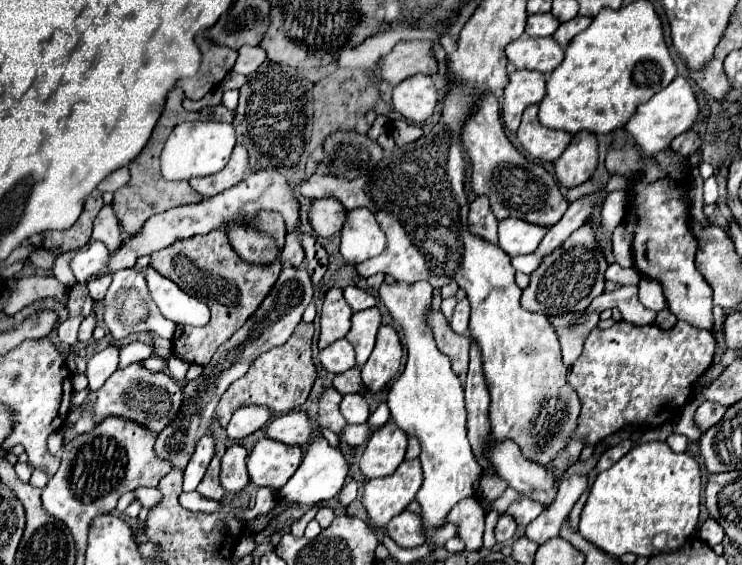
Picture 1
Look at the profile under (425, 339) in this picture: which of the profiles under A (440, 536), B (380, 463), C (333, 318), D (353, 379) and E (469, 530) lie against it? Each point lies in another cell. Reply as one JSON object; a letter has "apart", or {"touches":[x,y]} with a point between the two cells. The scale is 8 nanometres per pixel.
{"A":{"touches":[435,528]},"B":{"touches":[399,427]},"C":"apart","D":"apart","E":{"touches":[456,504]}}

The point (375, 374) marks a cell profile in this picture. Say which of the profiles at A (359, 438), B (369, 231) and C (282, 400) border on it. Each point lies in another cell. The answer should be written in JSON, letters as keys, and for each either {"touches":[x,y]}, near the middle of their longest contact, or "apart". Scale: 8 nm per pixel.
{"A":"apart","B":"apart","C":"apart"}

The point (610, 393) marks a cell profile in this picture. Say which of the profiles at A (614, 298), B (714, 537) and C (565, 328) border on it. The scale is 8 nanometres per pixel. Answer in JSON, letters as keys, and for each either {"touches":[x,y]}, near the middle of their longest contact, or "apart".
{"A":{"touches":[637,324]},"B":"apart","C":{"touches":[582,346]}}

